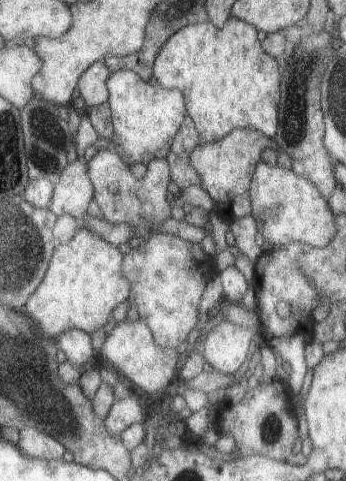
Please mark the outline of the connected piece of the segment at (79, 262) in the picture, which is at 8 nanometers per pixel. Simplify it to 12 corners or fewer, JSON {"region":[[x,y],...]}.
{"region":[[83,227],[25,311],[91,335],[133,297],[127,255]]}

